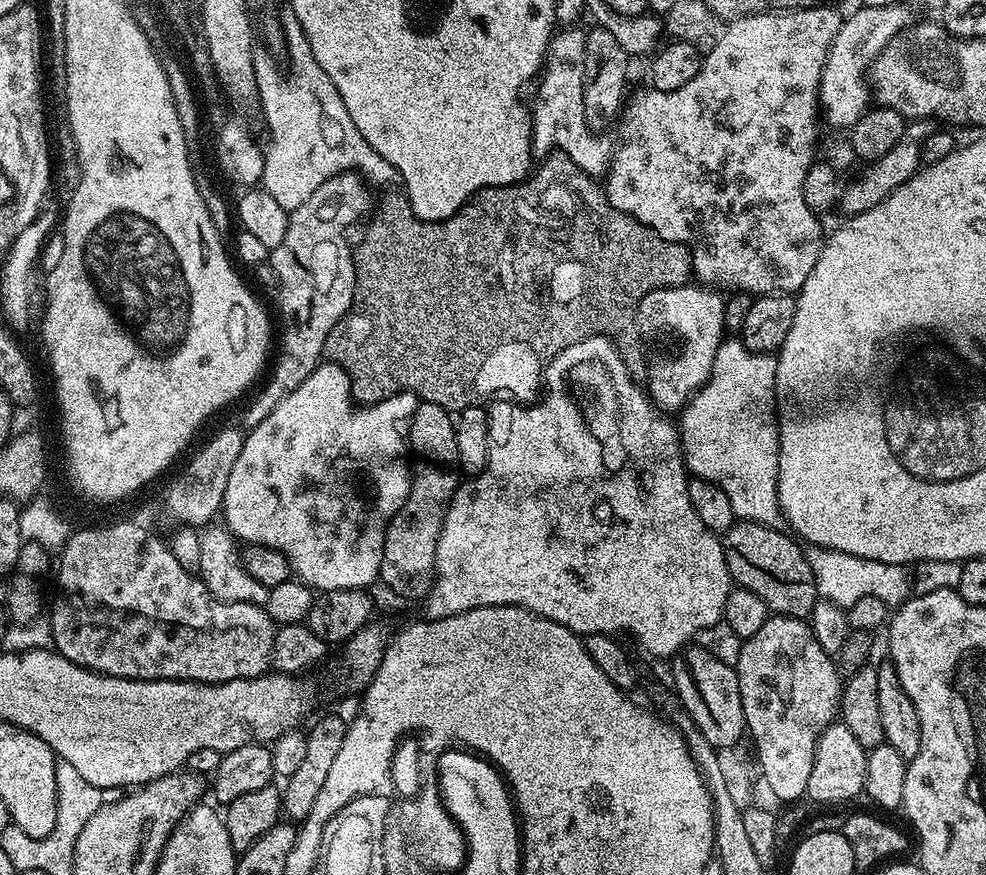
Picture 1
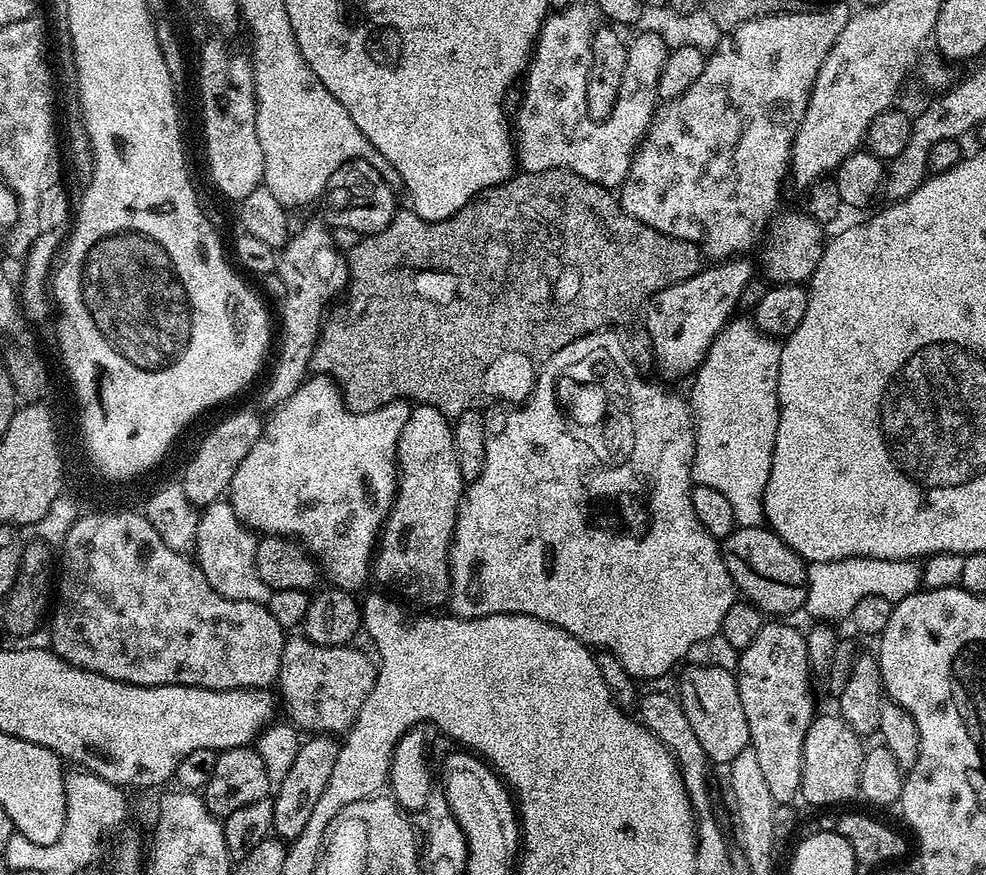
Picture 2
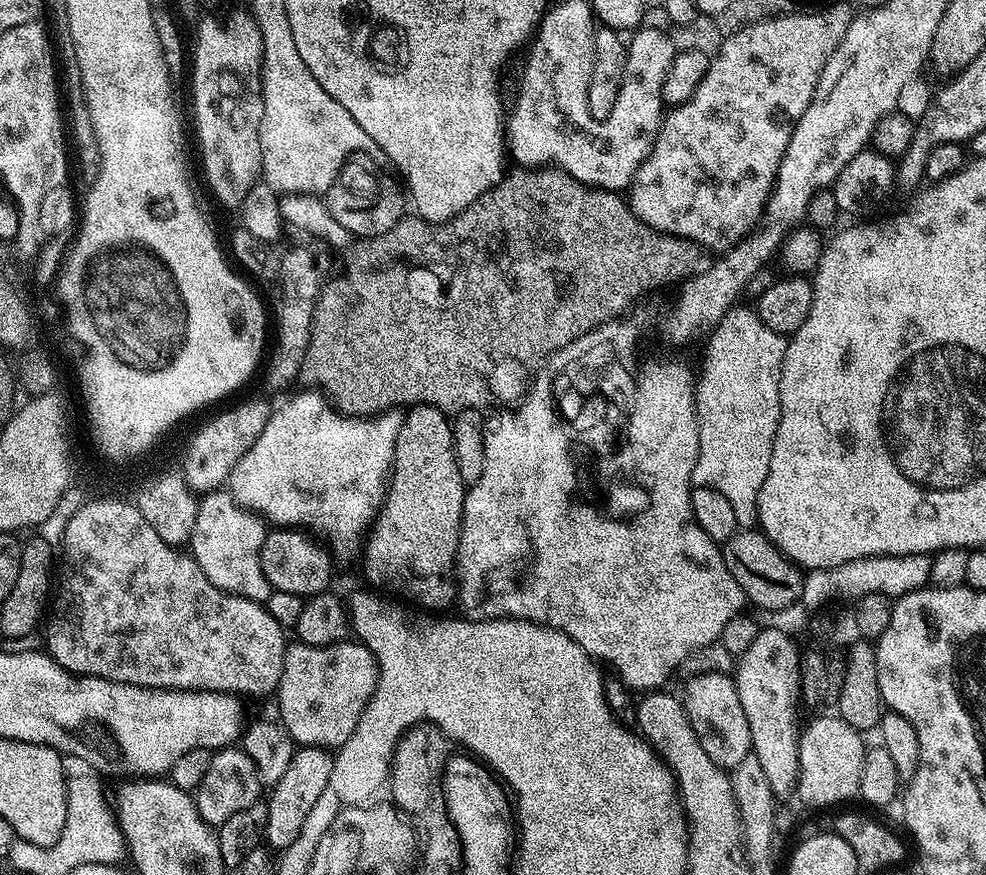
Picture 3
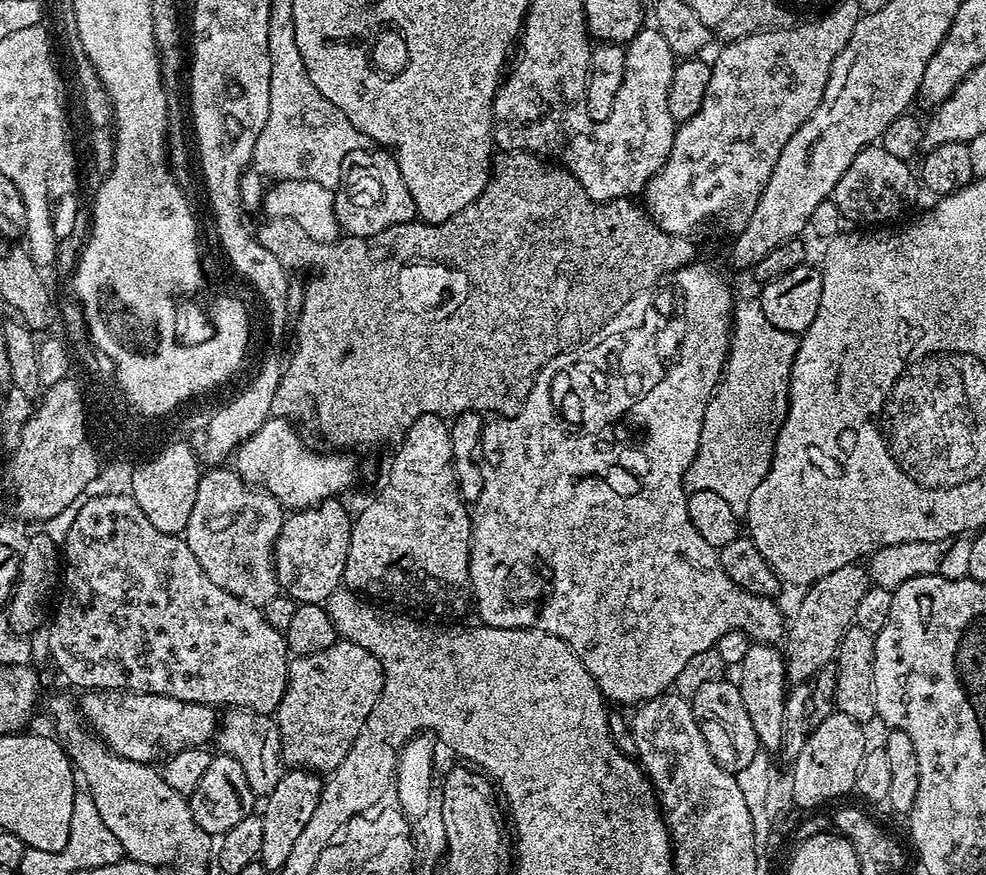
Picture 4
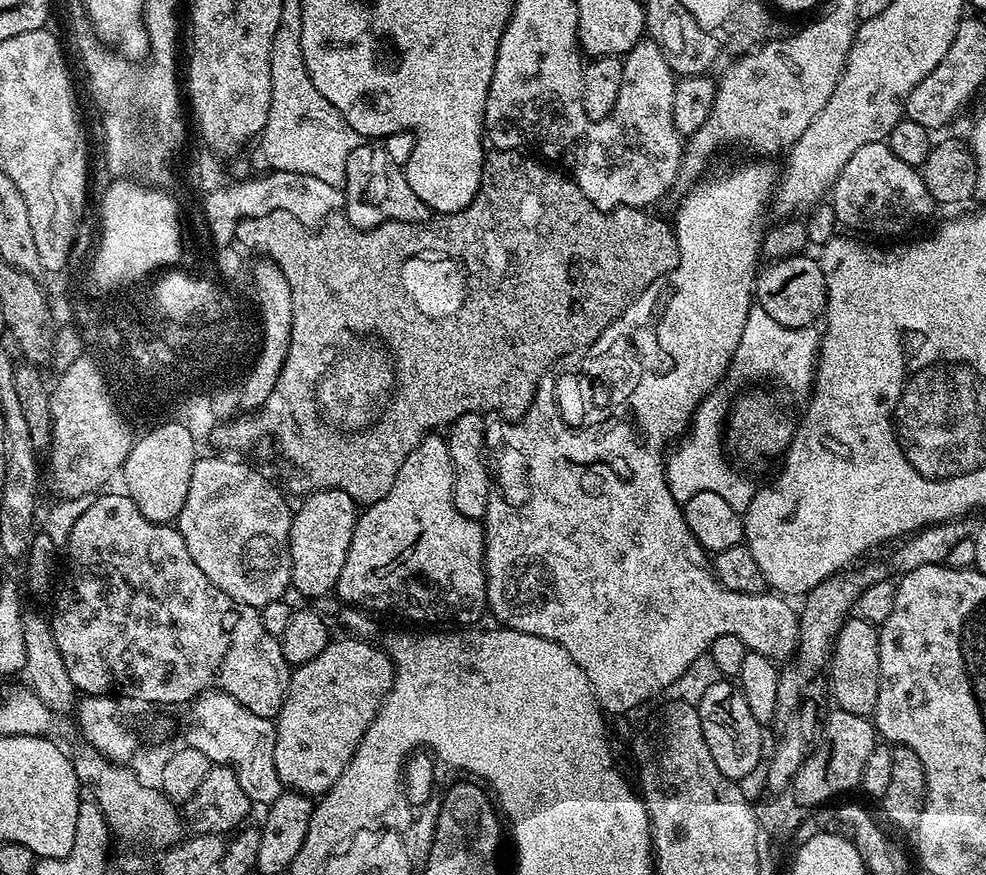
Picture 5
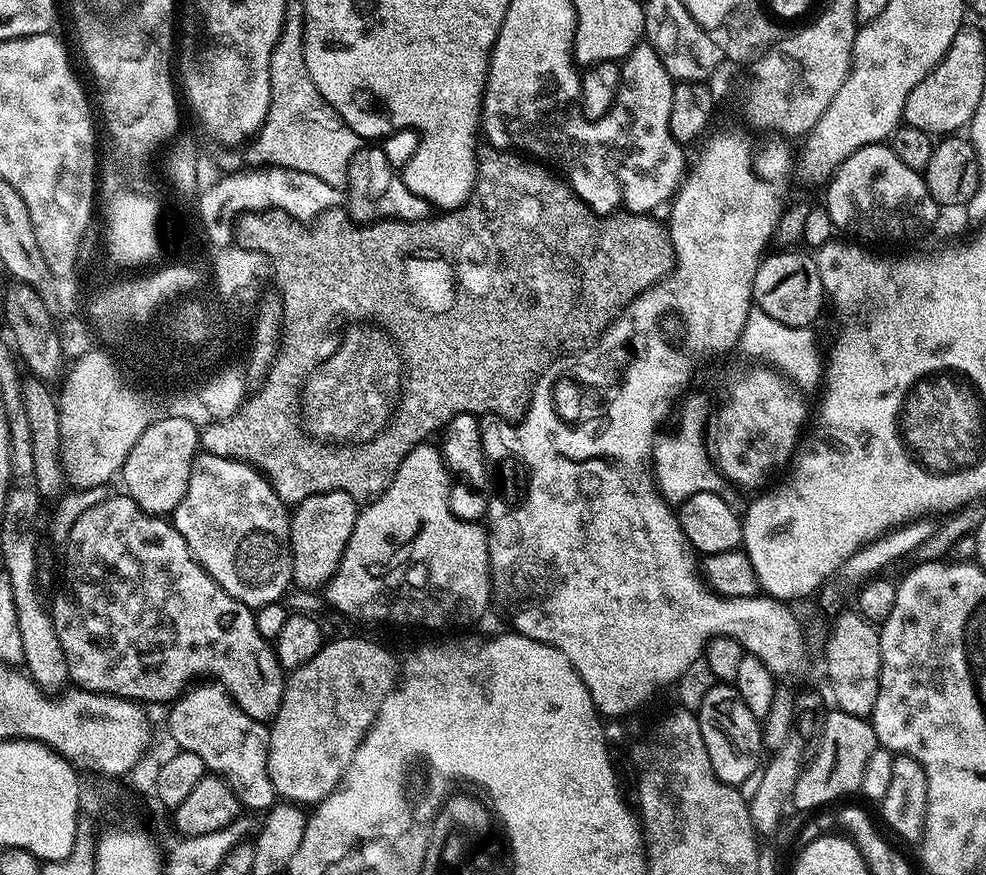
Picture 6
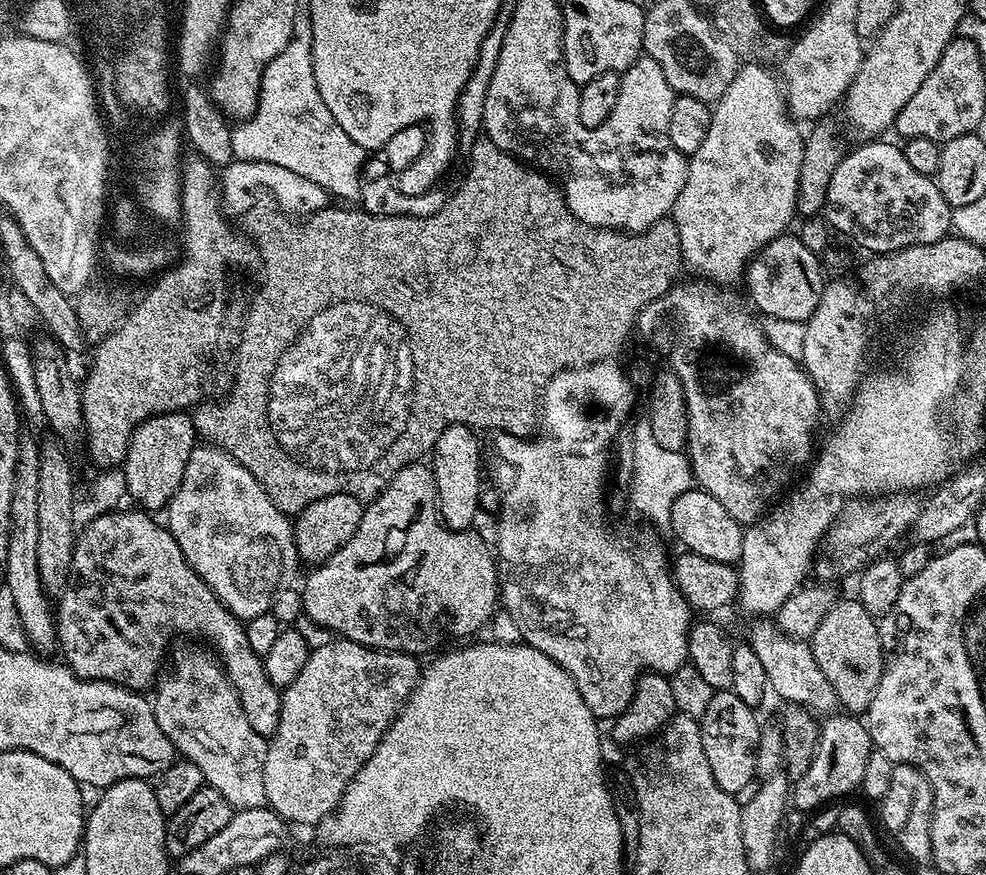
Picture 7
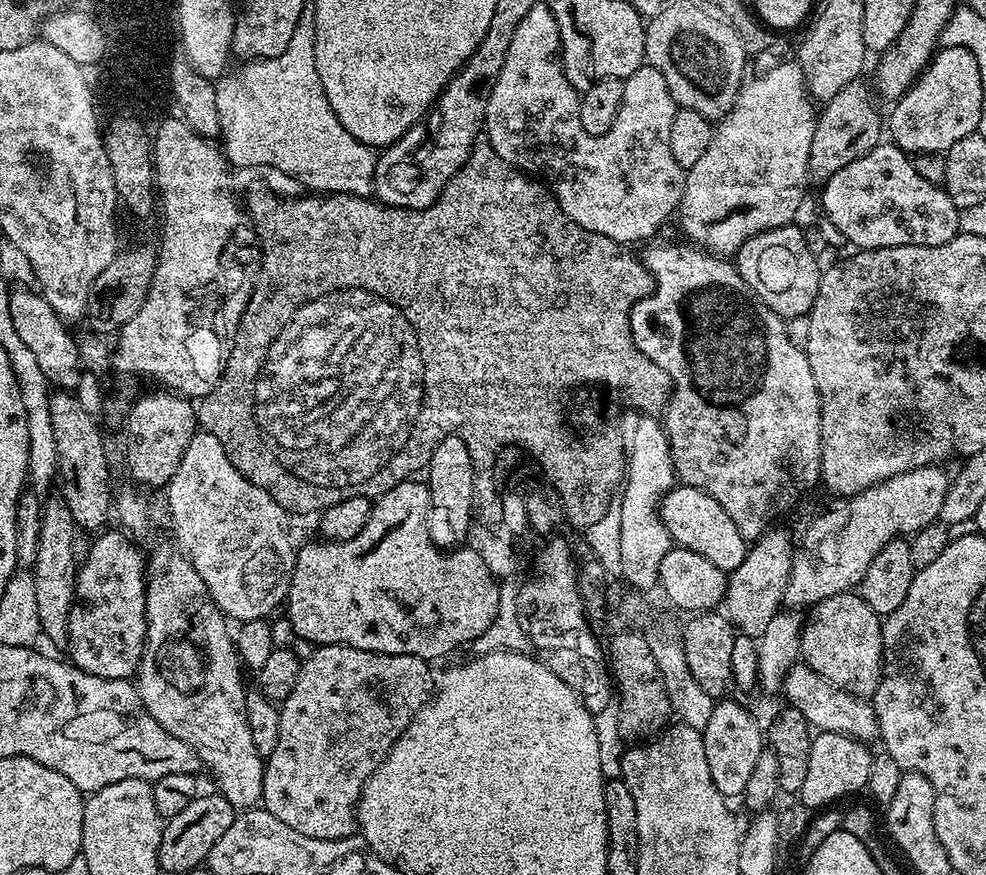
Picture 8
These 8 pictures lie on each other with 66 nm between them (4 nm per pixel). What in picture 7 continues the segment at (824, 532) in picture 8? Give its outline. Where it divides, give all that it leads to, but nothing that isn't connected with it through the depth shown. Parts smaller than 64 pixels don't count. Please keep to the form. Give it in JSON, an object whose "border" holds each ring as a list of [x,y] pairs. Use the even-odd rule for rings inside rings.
{"border":[[[905,491],[896,493],[882,494],[878,497],[856,498],[849,501],[835,523],[832,524],[831,530],[827,532],[821,541],[820,551],[813,559],[813,575],[822,582],[836,582],[853,572],[857,573],[866,563],[869,563],[880,552],[886,549],[898,536],[906,533],[913,527],[917,516],[922,507],[915,493]]]}

